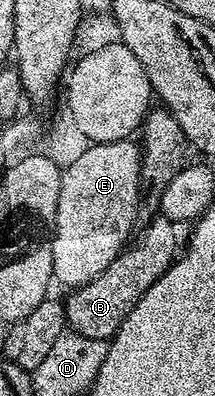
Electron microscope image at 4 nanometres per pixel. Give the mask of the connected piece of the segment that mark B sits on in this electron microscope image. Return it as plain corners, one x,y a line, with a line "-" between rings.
161,214
156,215
149,226
138,232
139,237
137,235
130,246
119,252
117,258
109,265
109,269
105,269
105,273
101,273
83,287
74,288
68,294
71,296
65,299
68,328
82,337
108,341
114,338
125,317
129,317
129,313
137,305
137,301
145,297
149,285
160,279
175,262
175,246
179,243
175,231
176,224

